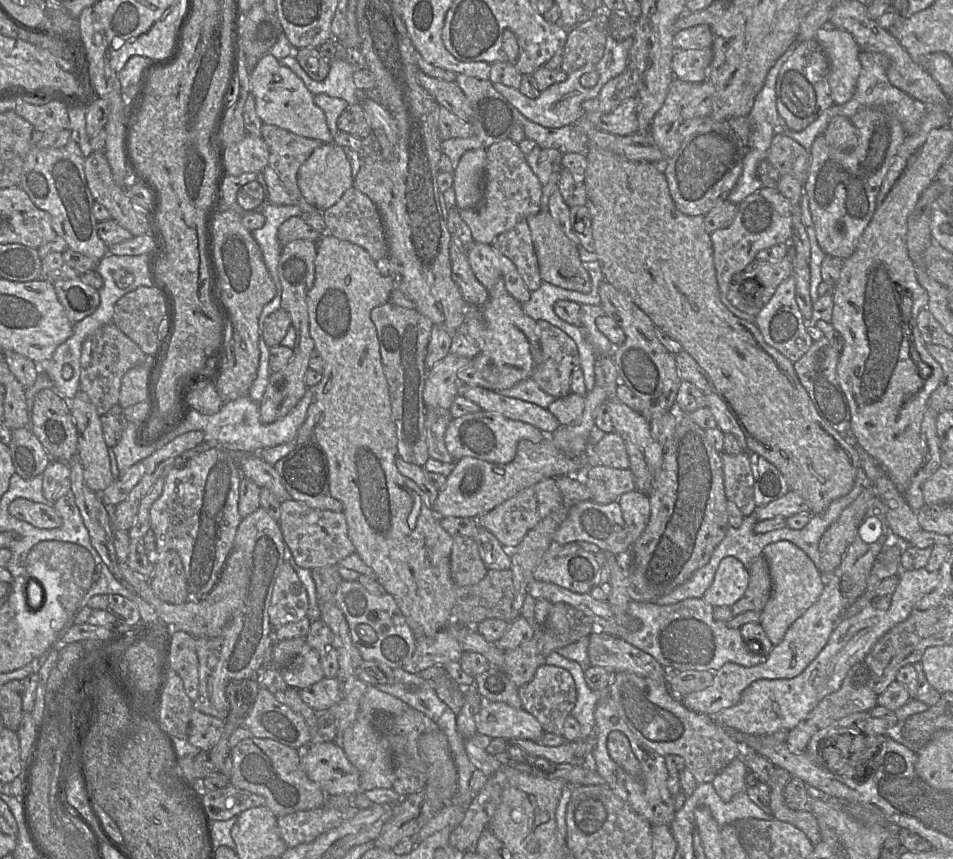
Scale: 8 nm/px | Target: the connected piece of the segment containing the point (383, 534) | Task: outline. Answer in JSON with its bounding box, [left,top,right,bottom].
[306,233,457,638]

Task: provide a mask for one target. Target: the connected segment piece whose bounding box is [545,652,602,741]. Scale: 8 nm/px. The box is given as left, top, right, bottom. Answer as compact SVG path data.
M553 652L547 656L545 664L563 668L572 675L577 690L577 701L571 711L571 716L573 716L581 726L579 741L586 739L596 726L594 717L595 709L600 702L602 694L588 687L584 676L585 668L578 662L569 660Z

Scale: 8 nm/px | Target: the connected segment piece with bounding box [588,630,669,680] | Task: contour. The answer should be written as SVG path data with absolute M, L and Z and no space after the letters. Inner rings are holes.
M602 631L589 636L590 666L603 667L613 674L629 672L655 680L667 680L668 670L650 654Z

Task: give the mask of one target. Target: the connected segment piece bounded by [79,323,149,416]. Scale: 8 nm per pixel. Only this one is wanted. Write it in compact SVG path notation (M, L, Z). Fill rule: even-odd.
M114 323L106 324L87 336L82 344L80 358L79 389L86 393L98 414L105 414L114 405L119 404L121 381L124 374L133 367L148 363L149 355L143 353L140 347L126 336Z

